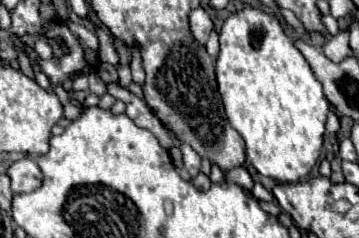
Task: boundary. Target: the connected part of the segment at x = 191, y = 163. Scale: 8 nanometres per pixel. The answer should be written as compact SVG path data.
M182 144L182 158L184 158L184 168L190 172L190 176L194 178L198 172L200 172L200 156L188 146L188 144Z

